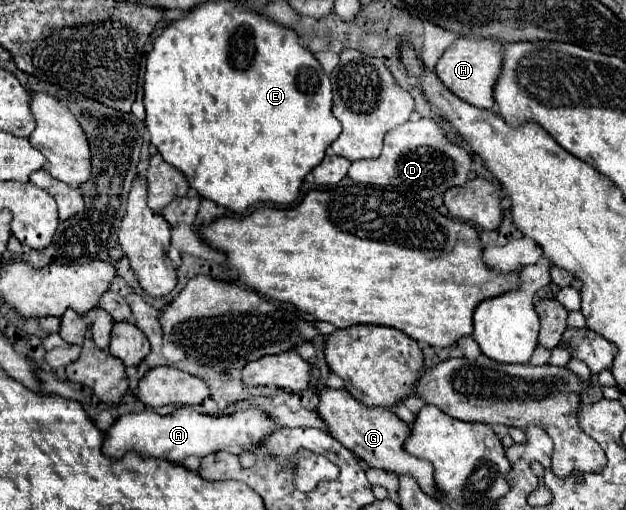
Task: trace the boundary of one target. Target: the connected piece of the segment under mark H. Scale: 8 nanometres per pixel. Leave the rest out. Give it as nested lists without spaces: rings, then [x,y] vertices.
[[[458,37],[440,57],[438,65],[436,65],[436,75],[440,77],[440,81],[444,81],[444,85],[458,95],[460,99],[464,99],[470,105],[476,105],[480,109],[492,109],[494,107],[494,85],[496,79],[502,73],[502,65],[504,65],[504,45],[506,41],[502,39],[494,39],[494,37],[486,37],[486,39],[466,39],[466,37]]]

